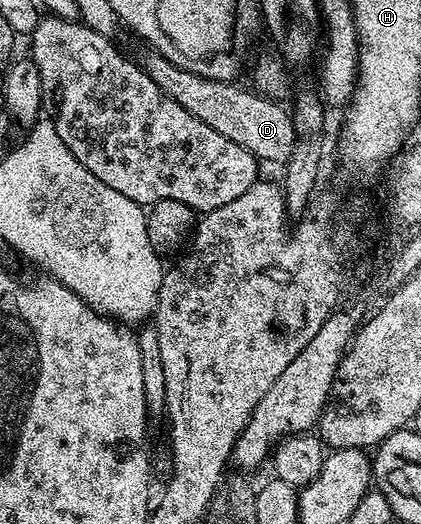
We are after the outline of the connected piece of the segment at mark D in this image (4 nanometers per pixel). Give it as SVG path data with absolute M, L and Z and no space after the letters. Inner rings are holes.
M153 48L146 49L147 51L140 57L141 68L155 83L156 86L165 96L174 98L183 109L186 109L190 114L194 114L199 121L205 122L211 129L218 131L223 137L230 138L232 142L237 142L238 145L250 150L255 154L257 159L261 161L268 160L270 162L285 163L293 152L296 145L296 131L291 113L284 107L279 105L279 101L266 97L257 91L252 92L236 86L234 82L222 81L214 79L206 79L204 76L196 75L192 71L187 71L185 68L176 67L163 54Z

